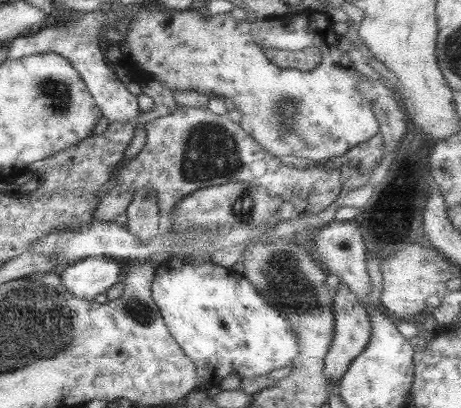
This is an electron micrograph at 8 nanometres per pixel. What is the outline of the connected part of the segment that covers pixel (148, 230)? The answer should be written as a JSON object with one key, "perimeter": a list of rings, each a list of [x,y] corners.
{"perimeter":[[[137,189],[125,209],[127,218],[125,229],[137,237],[137,241],[149,242],[157,237],[157,218],[159,217],[157,197],[153,189]]]}

